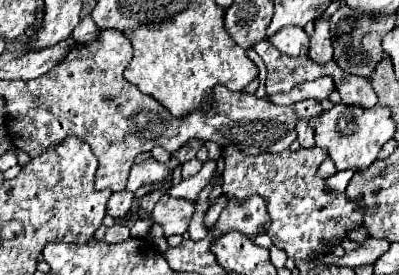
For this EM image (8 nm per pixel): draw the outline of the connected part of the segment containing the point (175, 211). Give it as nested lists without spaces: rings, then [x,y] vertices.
[[[162,197],[152,211],[152,219],[164,227],[164,235],[184,235],[188,231],[192,213],[192,201]]]

